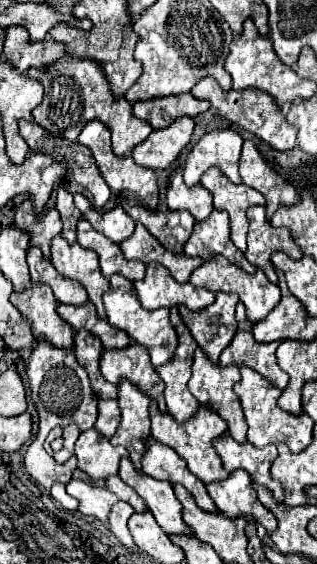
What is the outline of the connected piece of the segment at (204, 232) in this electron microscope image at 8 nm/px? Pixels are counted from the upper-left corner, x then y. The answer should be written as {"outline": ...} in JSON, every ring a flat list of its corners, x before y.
{"outline":[[213,211,207,221,195,223,195,229,185,243,185,255,187,257,201,257,203,261,211,261,217,255,229,259,237,267,241,267,247,273,255,273,255,267,247,263,245,255,239,255,235,251,235,245,229,237,229,219,225,211]]}

